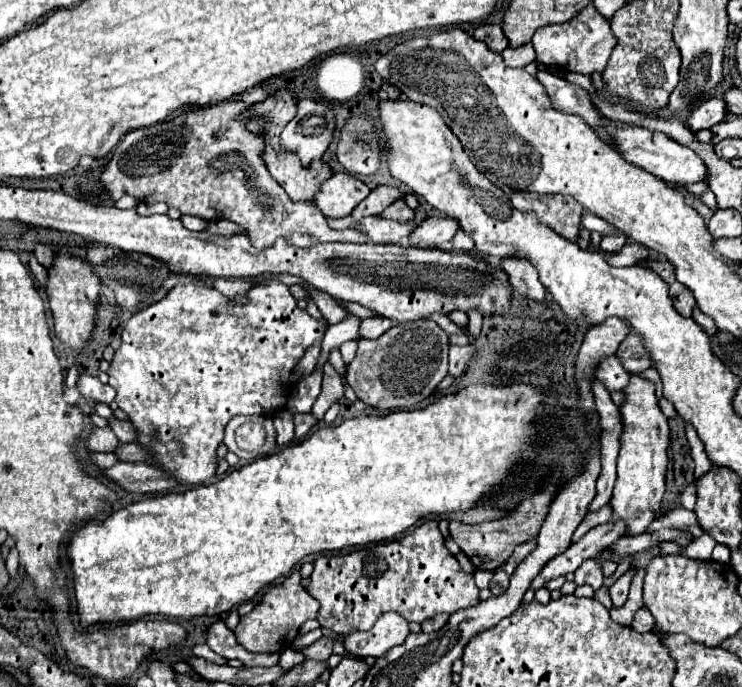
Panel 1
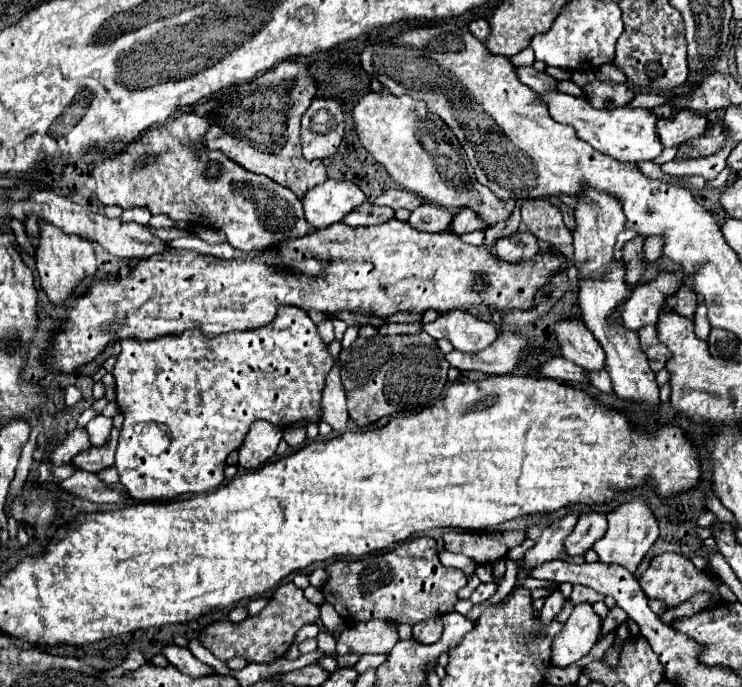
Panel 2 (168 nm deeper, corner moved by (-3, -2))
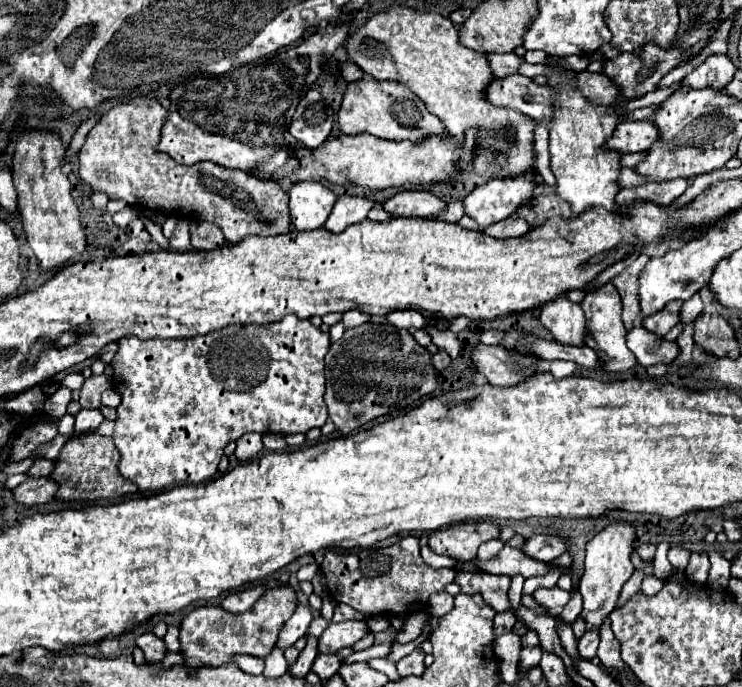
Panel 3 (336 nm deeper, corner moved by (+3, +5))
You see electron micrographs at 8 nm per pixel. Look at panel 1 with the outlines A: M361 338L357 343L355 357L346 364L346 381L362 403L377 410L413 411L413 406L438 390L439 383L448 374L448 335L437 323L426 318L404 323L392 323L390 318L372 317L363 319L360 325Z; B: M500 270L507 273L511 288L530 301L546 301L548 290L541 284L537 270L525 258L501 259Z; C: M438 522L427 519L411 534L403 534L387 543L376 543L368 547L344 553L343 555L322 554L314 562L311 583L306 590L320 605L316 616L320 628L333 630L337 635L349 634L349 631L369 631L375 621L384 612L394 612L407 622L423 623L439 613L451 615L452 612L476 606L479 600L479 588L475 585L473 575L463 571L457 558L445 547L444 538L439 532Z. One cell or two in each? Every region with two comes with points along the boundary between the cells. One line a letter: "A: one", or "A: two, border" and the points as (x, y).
A: two, border (393, 324), (378, 337), (362, 337)
B: one
C: one

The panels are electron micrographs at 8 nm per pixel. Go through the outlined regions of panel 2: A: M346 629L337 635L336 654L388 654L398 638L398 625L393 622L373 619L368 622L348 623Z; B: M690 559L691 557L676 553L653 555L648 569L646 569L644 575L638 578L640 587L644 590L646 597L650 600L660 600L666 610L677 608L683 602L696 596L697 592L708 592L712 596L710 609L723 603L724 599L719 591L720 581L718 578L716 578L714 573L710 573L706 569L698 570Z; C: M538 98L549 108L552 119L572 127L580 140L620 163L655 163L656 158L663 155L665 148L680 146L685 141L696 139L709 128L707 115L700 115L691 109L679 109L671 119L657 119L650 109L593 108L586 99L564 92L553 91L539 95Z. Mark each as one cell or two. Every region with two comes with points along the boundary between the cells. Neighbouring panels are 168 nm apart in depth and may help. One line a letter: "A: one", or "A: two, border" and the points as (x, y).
A: one
B: one
C: two, border (657, 119), (656, 130), (660, 142), (665, 147)

